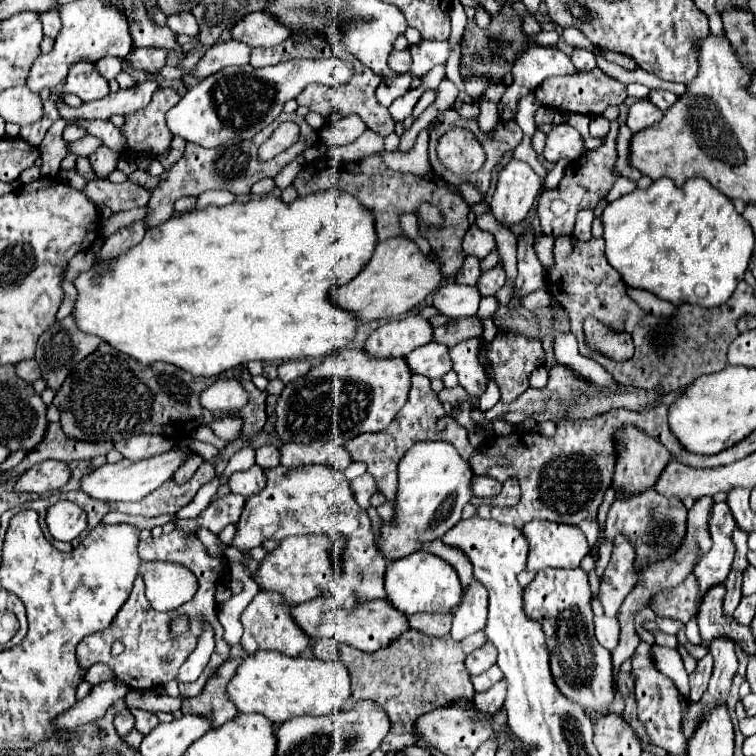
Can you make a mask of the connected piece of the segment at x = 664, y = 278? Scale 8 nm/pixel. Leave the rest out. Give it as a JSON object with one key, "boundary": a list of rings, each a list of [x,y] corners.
{"boundary":[[[701,177],[689,179],[683,189],[669,179],[657,179],[647,189],[635,189],[611,201],[601,219],[605,225],[603,239],[607,245],[607,261],[619,271],[623,281],[631,287],[647,289],[673,305],[689,303],[707,309],[723,305],[735,291],[737,283],[743,281],[753,253],[753,231],[749,223],[735,211],[729,197],[719,189],[713,189],[713,185]]]}

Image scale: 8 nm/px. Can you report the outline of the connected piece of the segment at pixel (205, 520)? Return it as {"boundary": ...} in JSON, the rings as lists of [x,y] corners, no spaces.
{"boundary":[[[227,493],[225,497],[213,499],[211,505],[195,519],[181,519],[175,525],[191,533],[195,533],[199,527],[207,527],[211,533],[219,533],[223,531],[225,525],[239,521],[243,505],[245,505],[245,497],[237,493]]]}

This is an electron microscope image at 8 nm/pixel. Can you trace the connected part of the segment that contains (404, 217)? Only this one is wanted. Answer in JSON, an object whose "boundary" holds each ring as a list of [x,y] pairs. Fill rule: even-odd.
{"boundary":[[[402,214],[400,216],[400,225],[403,232],[406,235],[409,235],[416,243],[421,247],[421,251],[423,253],[430,253],[431,247],[428,241],[419,234],[418,226],[417,226],[417,219],[413,214]]]}

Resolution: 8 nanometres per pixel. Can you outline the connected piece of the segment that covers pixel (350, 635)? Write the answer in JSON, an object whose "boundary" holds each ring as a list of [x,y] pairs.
{"boundary":[[[315,597],[313,601],[295,605],[291,609],[293,619],[297,625],[311,637],[311,639],[323,639],[323,637],[333,637],[339,643],[347,643],[355,649],[361,651],[377,651],[385,645],[391,645],[401,633],[409,629],[409,621],[405,613],[397,613],[393,605],[389,605],[387,599],[377,599],[369,601],[365,605],[359,605],[355,611],[345,611],[345,609],[333,609],[325,613],[325,599]]]}

